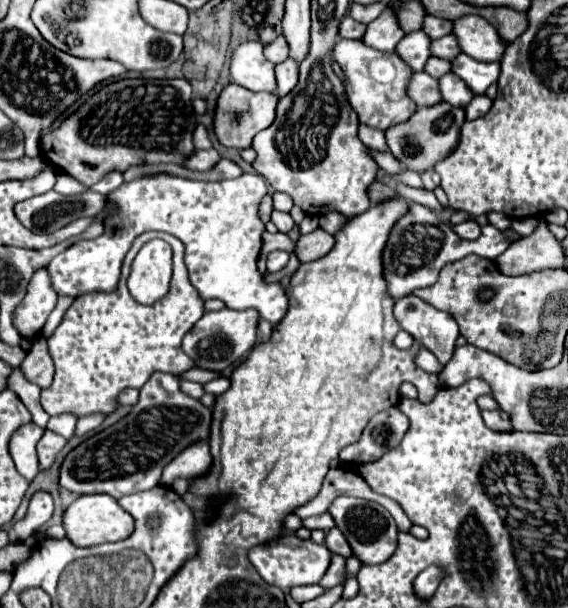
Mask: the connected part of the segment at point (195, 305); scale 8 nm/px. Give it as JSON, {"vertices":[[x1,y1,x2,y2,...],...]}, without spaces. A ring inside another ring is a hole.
{"vertices":[[142,233,123,261,120,285,114,293,86,293,74,299,72,307,48,339,48,350,56,365,54,383,42,391,48,415,70,413,74,417,84,417,102,413,108,417,118,409,118,395,128,387,140,389,152,373,162,371,178,377,196,367,180,345,186,329,192,329,192,325,204,315,204,301,188,283,190,279,184,263,184,251,182,242,168,233],[150,239,168,241,172,258,180,258,180,261,174,259,170,291,154,305,140,305,128,293,126,279,136,253]]}

